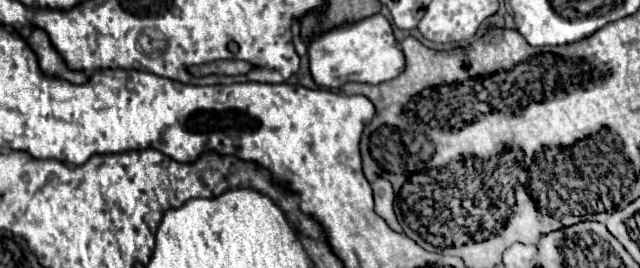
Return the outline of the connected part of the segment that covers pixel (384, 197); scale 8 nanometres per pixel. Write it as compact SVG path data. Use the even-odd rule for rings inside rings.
M377 178L373 184L373 196L375 196L375 212L395 230L395 232L403 232L401 224L393 212L393 188L391 182L385 178Z

